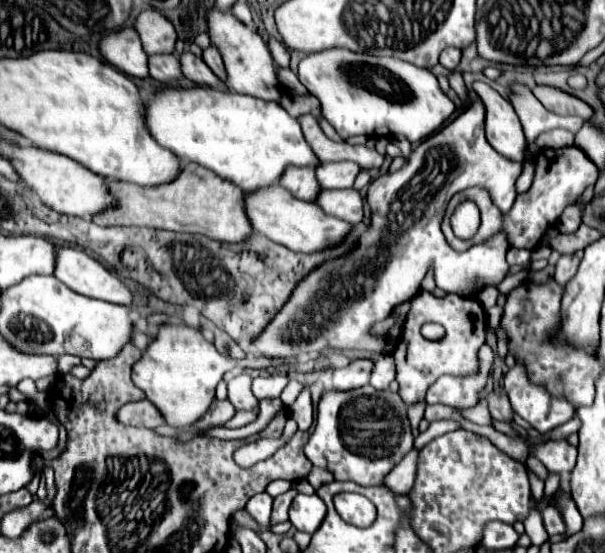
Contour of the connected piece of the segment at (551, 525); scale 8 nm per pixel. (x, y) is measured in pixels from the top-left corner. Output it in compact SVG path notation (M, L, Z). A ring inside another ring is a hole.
M547 506L545 510L541 510L541 516L543 516L543 526L545 526L545 530L547 530L549 536L557 536L557 534L563 534L565 532L563 520L557 514L555 506Z

